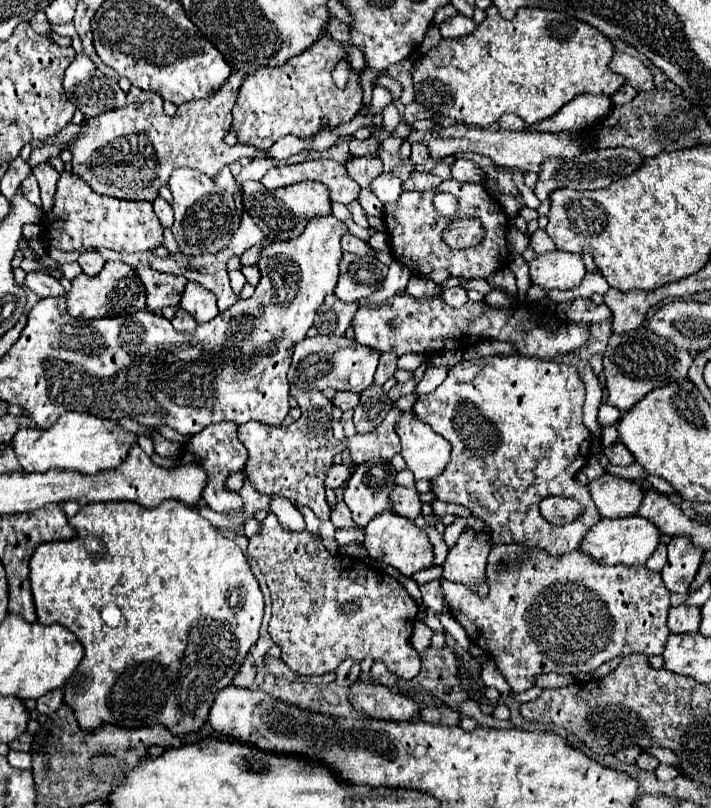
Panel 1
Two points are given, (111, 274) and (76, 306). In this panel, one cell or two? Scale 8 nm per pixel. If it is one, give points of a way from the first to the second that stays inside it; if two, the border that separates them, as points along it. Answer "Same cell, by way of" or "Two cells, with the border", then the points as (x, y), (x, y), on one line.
Same cell, by way of (92, 292)

